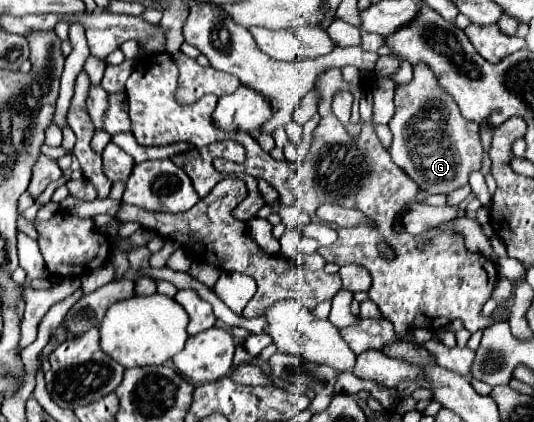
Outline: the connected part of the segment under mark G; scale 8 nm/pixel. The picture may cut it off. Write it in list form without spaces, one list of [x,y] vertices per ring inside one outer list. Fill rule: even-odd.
[[[412,63],[414,77],[408,85],[398,85],[396,95],[394,95],[394,105],[396,113],[390,121],[390,131],[394,135],[390,155],[392,161],[422,189],[428,193],[450,193],[454,189],[460,189],[468,183],[468,175],[472,171],[480,169],[482,163],[482,141],[480,141],[480,127],[476,123],[468,123],[462,115],[460,109],[456,107],[456,101],[452,95],[448,95],[432,69],[426,63]]]

